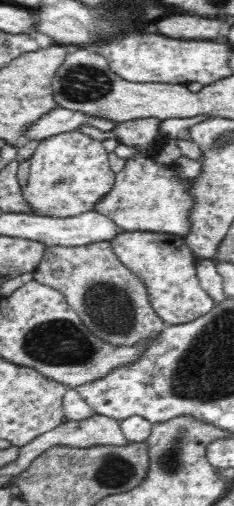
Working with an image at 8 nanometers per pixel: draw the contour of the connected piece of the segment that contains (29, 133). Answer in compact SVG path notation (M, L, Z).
M57 107L50 113L44 114L38 121L32 122L24 128L24 136L27 141L42 141L60 132L70 132L78 130L83 124L89 124L98 128L102 132L109 132L116 124L107 122L102 118L85 116L82 113L72 112L61 107Z

